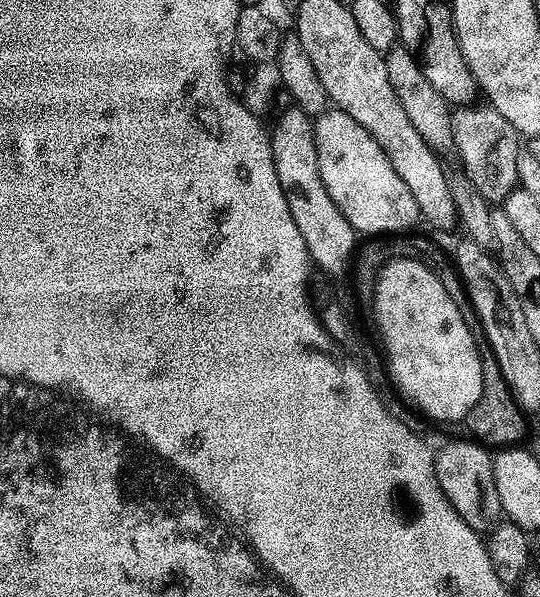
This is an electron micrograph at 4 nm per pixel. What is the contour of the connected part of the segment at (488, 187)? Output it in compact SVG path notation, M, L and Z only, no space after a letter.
M459 107L454 110L451 126L454 129L455 149L463 159L462 172L471 180L473 187L481 191L485 200L502 203L519 185L517 163L521 152L521 134L496 109L475 108Z

